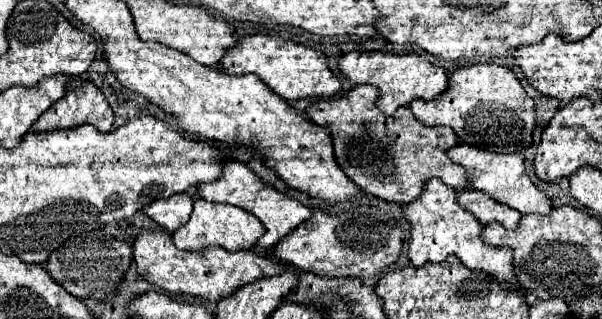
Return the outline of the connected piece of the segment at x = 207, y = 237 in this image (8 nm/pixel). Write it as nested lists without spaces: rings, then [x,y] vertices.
[[[198,199],[194,201],[194,211],[190,221],[180,229],[176,229],[172,233],[172,239],[178,249],[204,249],[208,245],[220,245],[228,251],[240,251],[240,249],[252,249],[262,235],[264,235],[264,225],[252,213],[234,205],[220,205]]]

